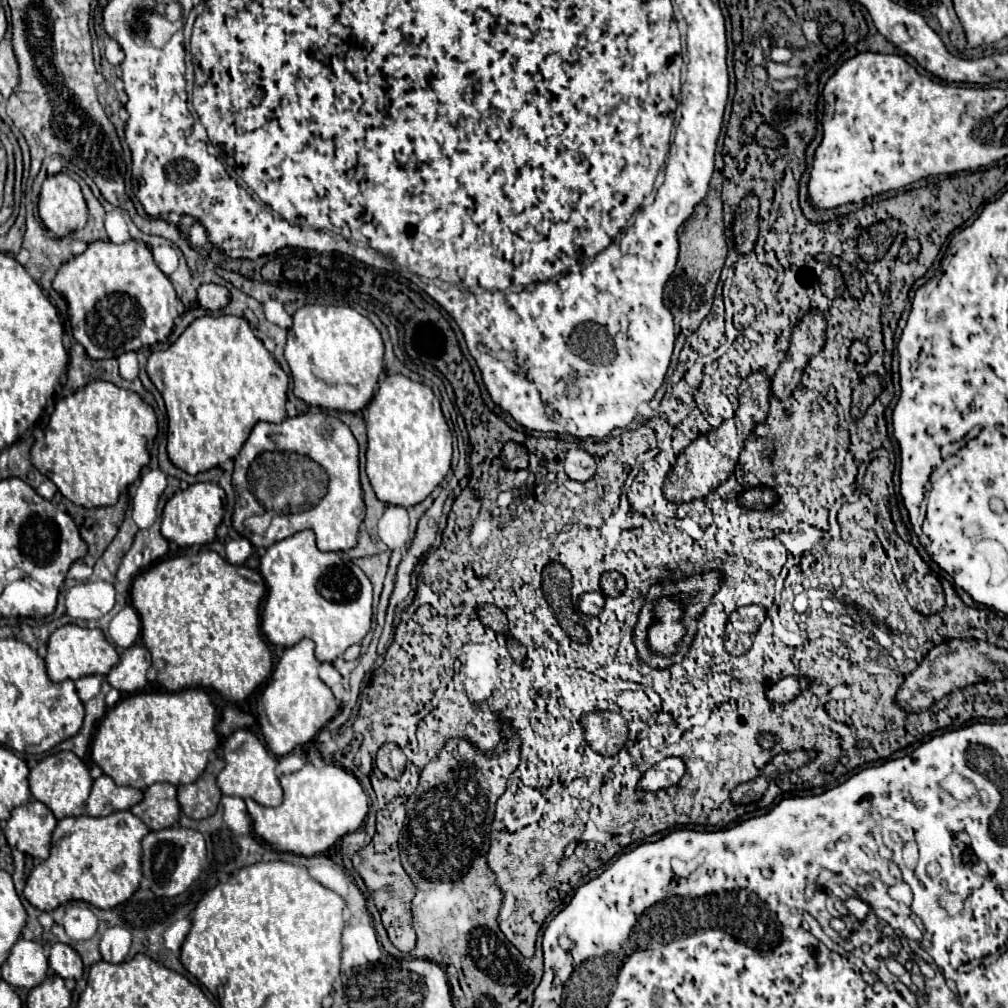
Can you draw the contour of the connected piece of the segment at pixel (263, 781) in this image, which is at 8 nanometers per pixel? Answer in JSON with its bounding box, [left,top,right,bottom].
[216,730,282,806]

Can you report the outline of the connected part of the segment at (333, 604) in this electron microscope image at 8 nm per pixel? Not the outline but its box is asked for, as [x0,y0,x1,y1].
[260,530,372,662]

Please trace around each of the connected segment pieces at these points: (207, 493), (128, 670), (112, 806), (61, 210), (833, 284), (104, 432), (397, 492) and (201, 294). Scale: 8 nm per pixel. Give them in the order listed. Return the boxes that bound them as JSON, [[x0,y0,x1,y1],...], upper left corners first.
[[162,482,224,548],[106,644,150,694],[86,774,142,816],[38,174,88,238],[820,266,846,298],[30,380,156,508],[364,374,452,508],[198,284,230,312]]

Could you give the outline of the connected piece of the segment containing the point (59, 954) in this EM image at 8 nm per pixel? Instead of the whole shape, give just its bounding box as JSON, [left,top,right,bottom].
[48,942,82,980]

